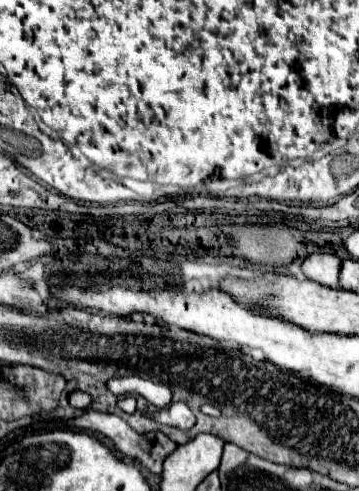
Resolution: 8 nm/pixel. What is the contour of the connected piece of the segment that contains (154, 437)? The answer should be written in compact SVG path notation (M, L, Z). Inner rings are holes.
M87 411L85 415L81 415L81 417L77 417L77 419L71 419L71 427L77 429L77 431L91 431L91 433L101 433L101 435L109 437L109 439L113 441L115 449L117 449L121 455L125 455L125 457L129 457L129 459L141 463L141 465L143 465L149 473L153 473L153 475L161 475L161 465L163 465L165 457L171 455L171 453L175 451L175 447L177 447L167 435L163 435L163 433L159 433L159 431L139 435L139 433L135 433L131 427L127 429L127 423L125 423L121 417L117 417L117 415L107 415L107 413L97 413L97 411Z

